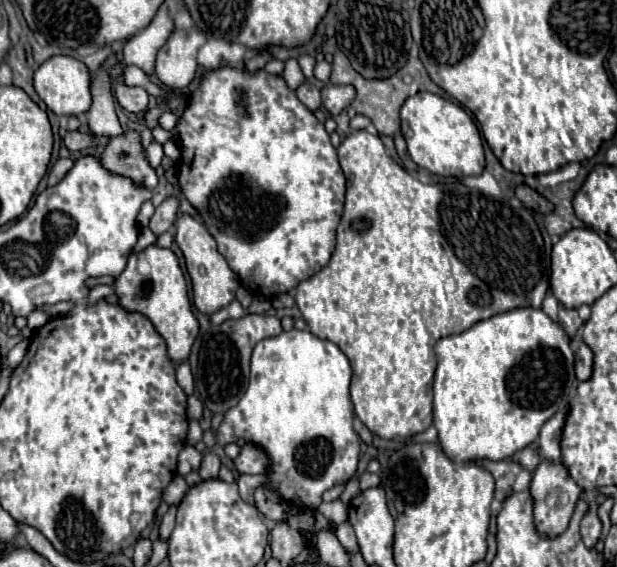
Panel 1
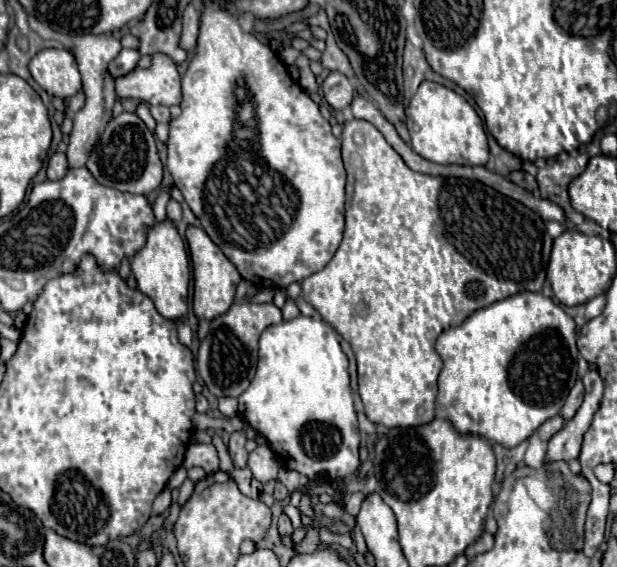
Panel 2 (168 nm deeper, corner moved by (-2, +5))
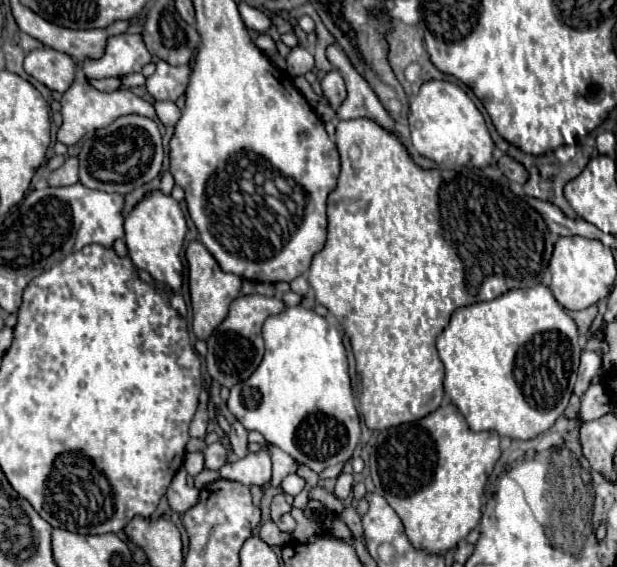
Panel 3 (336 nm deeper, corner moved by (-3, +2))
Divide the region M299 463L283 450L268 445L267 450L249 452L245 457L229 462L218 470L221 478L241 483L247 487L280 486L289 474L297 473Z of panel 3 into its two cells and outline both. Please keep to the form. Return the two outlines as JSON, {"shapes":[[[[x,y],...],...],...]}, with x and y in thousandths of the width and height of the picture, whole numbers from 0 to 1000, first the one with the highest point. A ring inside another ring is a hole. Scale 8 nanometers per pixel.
{"shapes":[[[[434,785],[434,792],[429,795],[436,799],[441,811],[441,845],[438,855],[451,859],[455,848],[468,836],[481,834],[485,817],[465,797],[442,785]]],[[[433,795],[404,797],[397,806],[371,815],[353,829],[358,843],[391,852],[400,859],[428,859],[439,852],[441,811]]]]}

